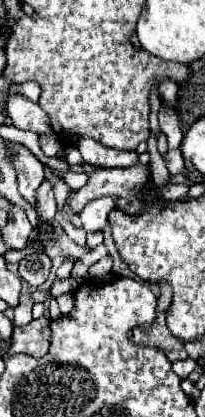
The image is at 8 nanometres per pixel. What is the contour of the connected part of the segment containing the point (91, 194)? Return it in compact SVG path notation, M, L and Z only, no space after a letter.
M141 163L127 169L95 169L87 185L73 193L71 209L73 213L79 213L89 201L99 199L103 195L133 197L149 181L149 177L151 167Z

